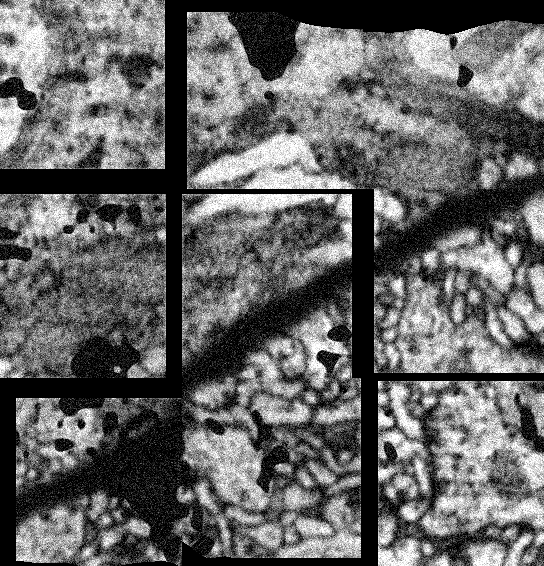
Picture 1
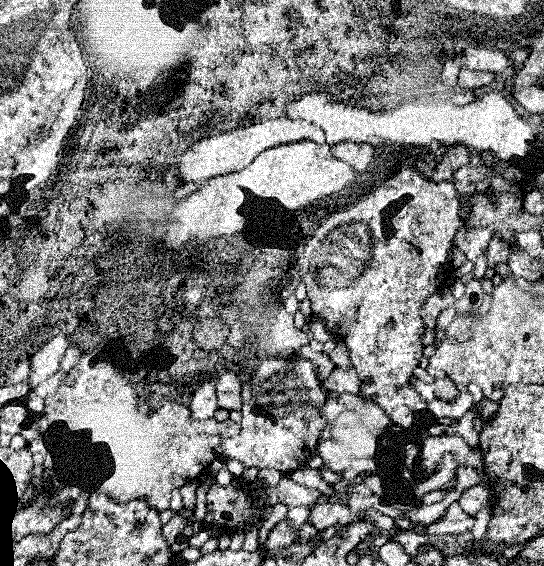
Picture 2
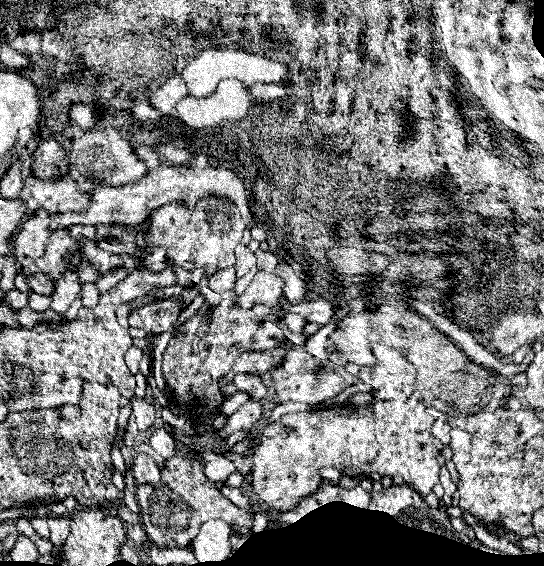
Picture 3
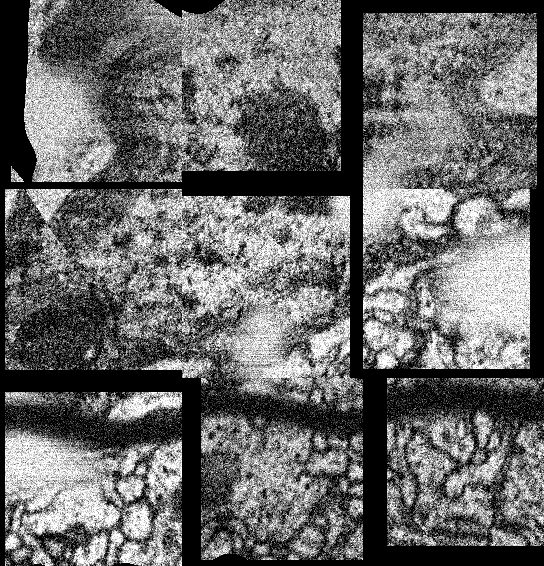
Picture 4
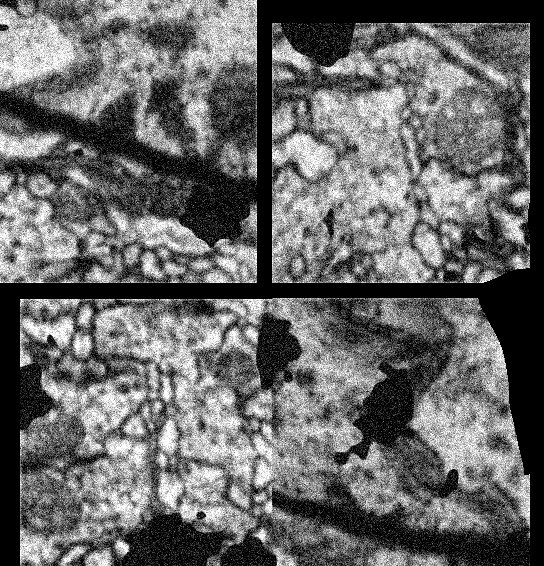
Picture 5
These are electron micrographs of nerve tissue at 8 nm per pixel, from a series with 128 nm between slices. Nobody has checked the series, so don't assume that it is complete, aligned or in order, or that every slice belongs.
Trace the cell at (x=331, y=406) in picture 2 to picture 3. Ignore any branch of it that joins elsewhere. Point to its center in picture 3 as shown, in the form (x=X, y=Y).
(x=251, y=384)

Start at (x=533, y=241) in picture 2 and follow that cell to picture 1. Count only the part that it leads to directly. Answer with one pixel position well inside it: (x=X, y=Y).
(x=489, y=261)

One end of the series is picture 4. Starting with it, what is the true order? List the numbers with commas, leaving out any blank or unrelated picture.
4, 5, 3, 1, 2

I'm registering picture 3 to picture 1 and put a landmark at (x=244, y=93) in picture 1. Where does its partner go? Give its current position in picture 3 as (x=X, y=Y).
(x=283, y=5)

